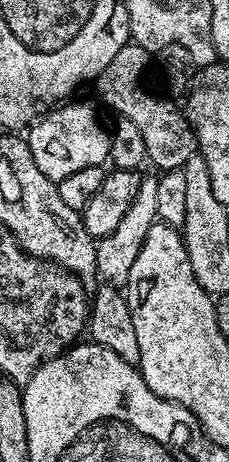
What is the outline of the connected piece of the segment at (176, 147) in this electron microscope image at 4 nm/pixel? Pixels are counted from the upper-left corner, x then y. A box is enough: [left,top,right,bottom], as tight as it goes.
[98,41,197,172]

